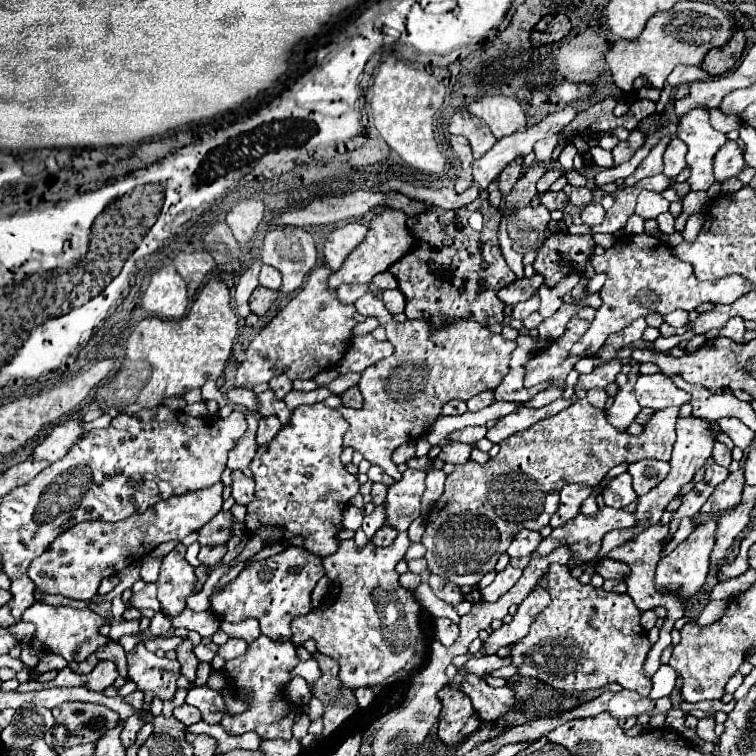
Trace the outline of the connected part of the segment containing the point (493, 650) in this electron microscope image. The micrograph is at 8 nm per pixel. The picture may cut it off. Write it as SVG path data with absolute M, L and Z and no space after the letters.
M535 588L518 606L513 620L509 624L503 624L499 630L493 630L491 636L483 642L483 648L485 648L483 654L497 654L497 650L501 646L507 646L507 644L513 644L513 642L525 638L531 622L549 602L551 602L551 598L549 598L547 590Z

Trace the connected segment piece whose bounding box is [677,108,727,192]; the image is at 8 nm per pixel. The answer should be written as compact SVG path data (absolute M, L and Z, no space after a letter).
M697 108L697 110L691 110L689 114L681 116L677 136L689 146L687 168L691 172L691 176L687 178L687 184L691 186L693 192L709 190L709 186L715 182L713 156L727 142L725 134L711 128L707 110Z

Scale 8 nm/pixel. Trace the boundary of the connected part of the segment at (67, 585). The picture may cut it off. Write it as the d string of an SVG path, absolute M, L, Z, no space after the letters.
M217 482L205 490L195 490L177 498L169 498L159 502L157 506L133 514L119 522L103 522L89 520L79 522L73 528L59 534L49 550L35 558L29 566L29 578L41 588L45 594L61 594L73 600L89 602L101 584L103 578L111 576L111 572L119 572L143 556L147 556L157 544L167 540L183 540L189 532L203 528L213 516L221 512L223 484Z

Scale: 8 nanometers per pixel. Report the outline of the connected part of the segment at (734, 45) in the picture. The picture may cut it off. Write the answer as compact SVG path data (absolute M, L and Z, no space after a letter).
M733 32L733 36L729 38L729 42L725 46L709 50L709 54L705 56L701 66L713 76L721 76L721 74L725 74L727 70L731 70L735 66L743 48L745 48L743 32Z

